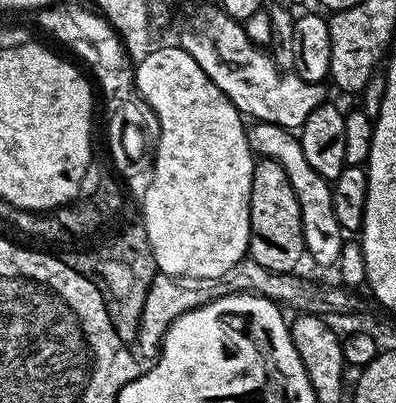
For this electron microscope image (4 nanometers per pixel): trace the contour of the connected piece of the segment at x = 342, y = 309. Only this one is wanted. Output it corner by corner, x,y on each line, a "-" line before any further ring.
245,257
234,269
227,270
221,278
197,279
191,285
179,283
172,276
157,274
152,279
148,290
148,300
143,306
140,318
139,333
136,338
137,354
147,361
154,361
160,356
160,344
170,325
178,317
195,308
208,304
214,299
230,294
254,294
264,296
272,302
283,306
292,305
301,314
319,315
321,317
333,317
332,315
354,315
362,312
366,305
357,296
355,290
342,285
334,284
330,287
314,285
299,274
270,272
256,263
252,258

